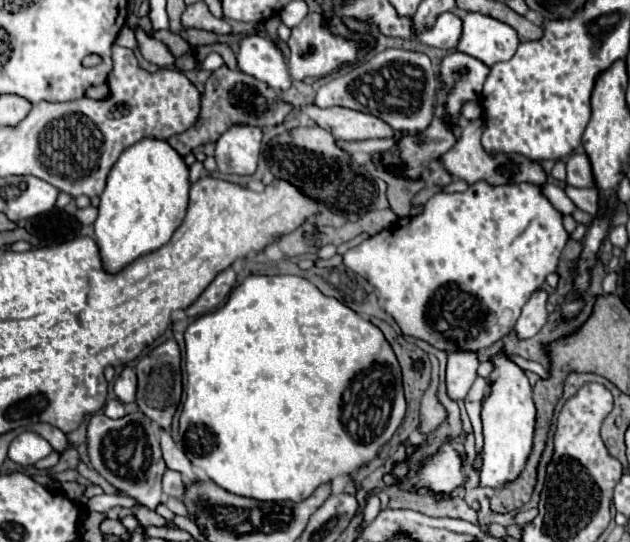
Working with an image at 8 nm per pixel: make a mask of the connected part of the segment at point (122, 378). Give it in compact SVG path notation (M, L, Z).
M124 368L114 380L114 392L120 402L134 402L136 398L136 372L132 368Z

